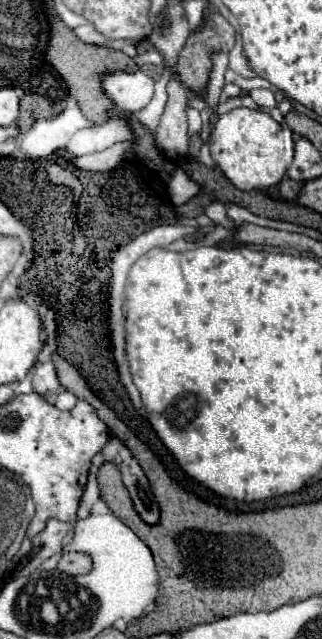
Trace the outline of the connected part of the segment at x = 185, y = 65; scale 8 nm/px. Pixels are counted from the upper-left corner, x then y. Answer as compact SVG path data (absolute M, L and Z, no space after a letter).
M222 16L214 18L214 24L220 24L218 28L208 24L202 30L196 30L188 36L178 62L176 62L176 74L180 76L182 84L186 84L194 92L202 92L208 82L208 74L212 68L210 54L216 52L228 52L234 48L236 32L228 20Z

